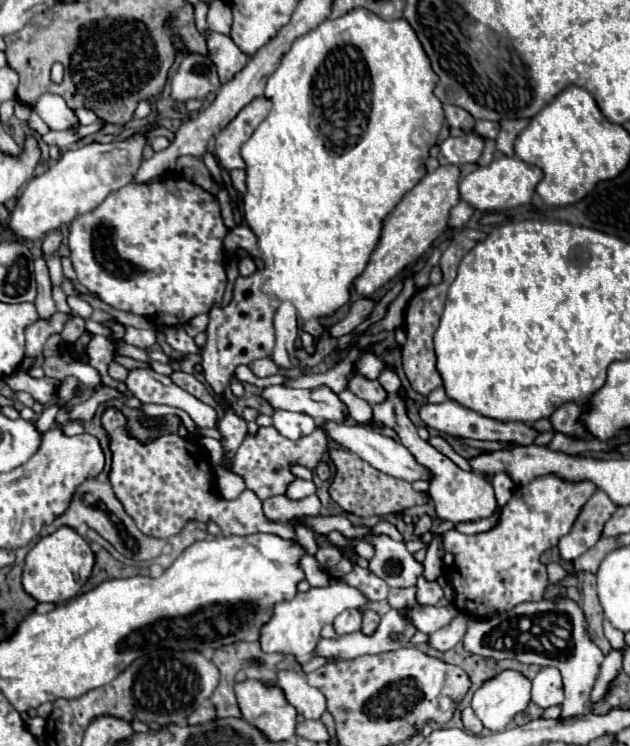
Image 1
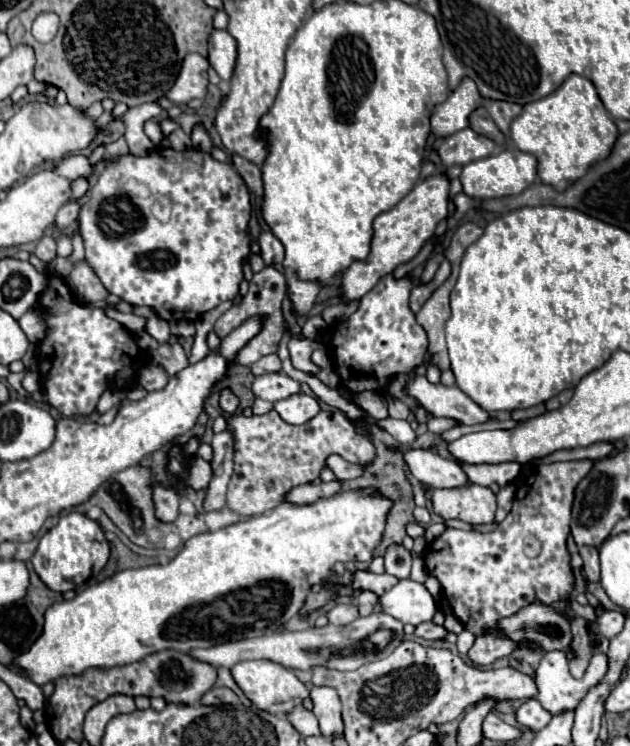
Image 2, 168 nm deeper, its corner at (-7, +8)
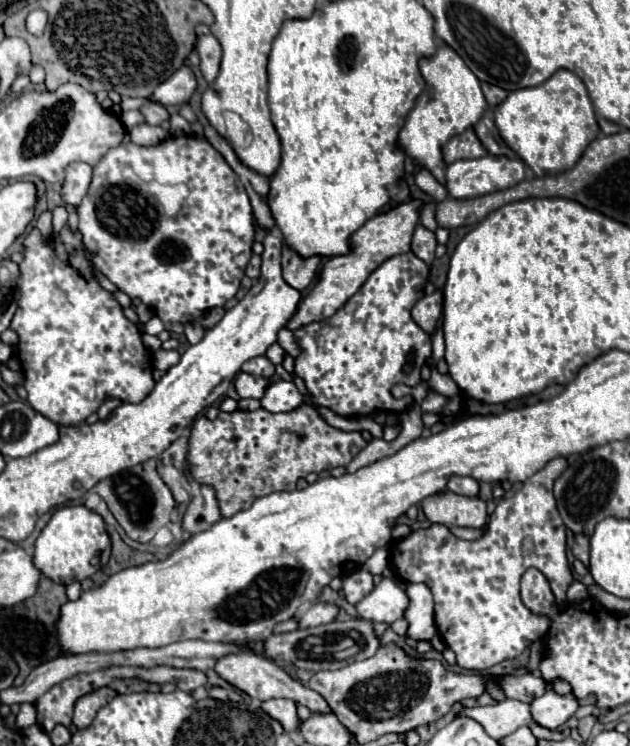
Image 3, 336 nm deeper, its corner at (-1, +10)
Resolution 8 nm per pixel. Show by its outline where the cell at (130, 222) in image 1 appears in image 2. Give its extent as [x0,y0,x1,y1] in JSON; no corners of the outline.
[79,147,251,321]

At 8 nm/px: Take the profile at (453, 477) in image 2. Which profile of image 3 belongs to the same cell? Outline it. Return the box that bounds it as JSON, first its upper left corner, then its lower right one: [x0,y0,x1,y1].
[447,477,479,497]

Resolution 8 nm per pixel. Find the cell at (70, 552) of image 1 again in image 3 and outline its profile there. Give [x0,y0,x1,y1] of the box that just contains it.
[33,505,111,585]

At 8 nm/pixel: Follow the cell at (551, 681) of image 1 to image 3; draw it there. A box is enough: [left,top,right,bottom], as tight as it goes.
[531,685,579,729]

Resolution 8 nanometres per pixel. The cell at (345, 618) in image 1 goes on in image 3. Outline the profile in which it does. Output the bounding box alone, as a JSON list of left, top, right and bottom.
[297,603,337,629]

